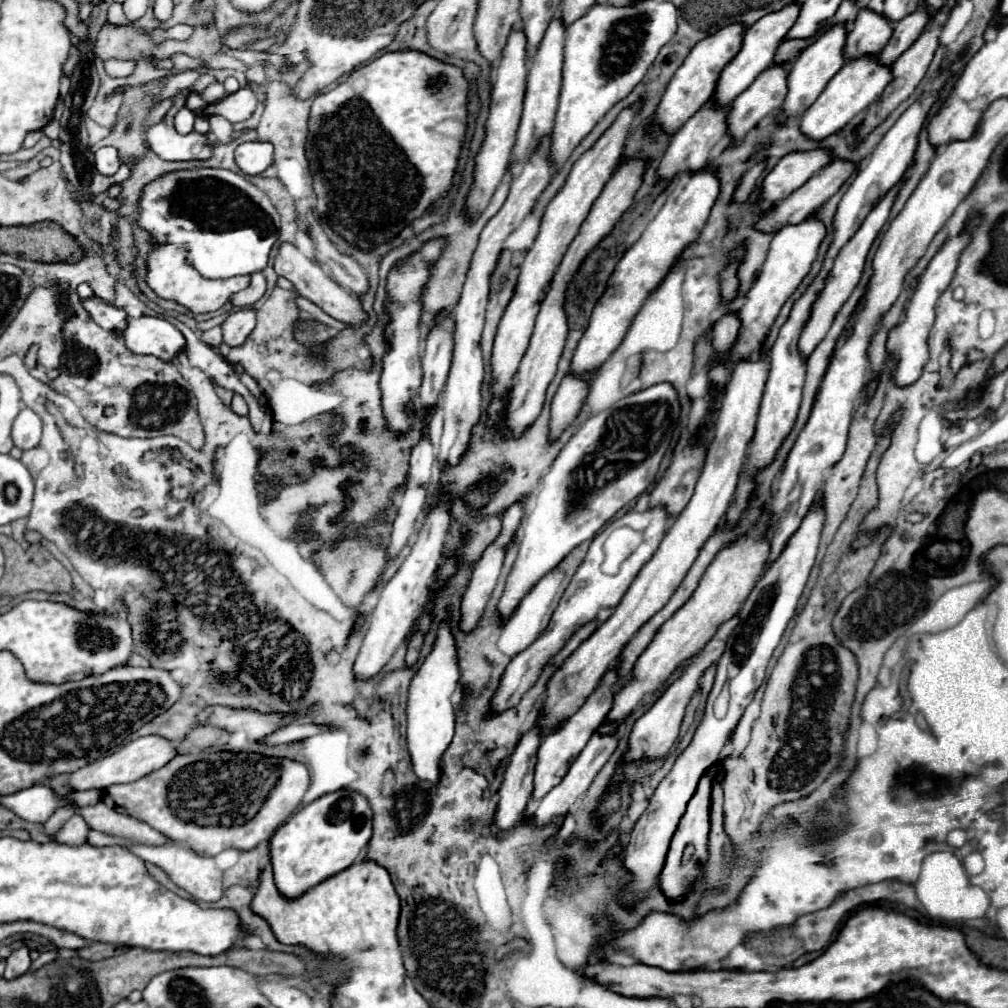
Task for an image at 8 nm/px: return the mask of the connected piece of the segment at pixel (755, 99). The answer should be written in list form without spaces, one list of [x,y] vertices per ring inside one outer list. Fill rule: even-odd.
[[[771,64],[761,72],[761,76],[731,104],[727,124],[733,142],[741,142],[763,116],[781,108],[787,90],[787,72],[783,64]]]

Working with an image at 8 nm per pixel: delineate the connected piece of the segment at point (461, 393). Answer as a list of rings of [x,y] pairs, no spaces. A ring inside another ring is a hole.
[[[551,136],[541,140],[541,148],[537,148],[537,152],[533,152],[533,156],[529,156],[529,160],[525,160],[523,166],[517,170],[503,208],[485,224],[481,238],[479,238],[479,246],[473,254],[473,262],[471,262],[465,286],[461,292],[461,300],[455,308],[453,362],[451,362],[445,394],[439,402],[441,410],[443,410],[443,436],[441,436],[441,444],[439,444],[439,456],[437,456],[439,464],[457,464],[459,462],[459,456],[467,448],[471,428],[477,424],[477,420],[481,416],[481,382],[483,382],[485,370],[483,370],[483,360],[481,360],[481,350],[479,350],[479,338],[483,332],[485,306],[487,306],[487,298],[489,298],[489,278],[491,278],[495,264],[497,264],[497,258],[501,254],[503,240],[531,212],[535,200],[545,190],[545,186],[549,184],[549,180],[555,172],[555,164],[553,164],[549,146],[551,146]]]

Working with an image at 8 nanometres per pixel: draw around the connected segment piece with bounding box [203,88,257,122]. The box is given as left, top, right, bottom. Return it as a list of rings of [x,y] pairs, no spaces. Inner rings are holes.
[[[241,88],[235,92],[235,96],[231,96],[229,100],[221,102],[219,106],[207,106],[203,110],[203,114],[211,114],[213,110],[219,110],[229,122],[239,122],[239,120],[245,120],[253,114],[257,106],[257,96],[253,90],[247,90],[247,88]]]

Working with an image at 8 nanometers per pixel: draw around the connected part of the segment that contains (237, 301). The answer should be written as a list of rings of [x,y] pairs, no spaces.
[[[255,272],[255,274],[251,276],[249,288],[233,296],[233,304],[235,304],[235,306],[251,306],[251,304],[255,304],[257,300],[261,300],[261,298],[265,296],[265,292],[267,292],[267,278],[265,278],[261,272]]]

